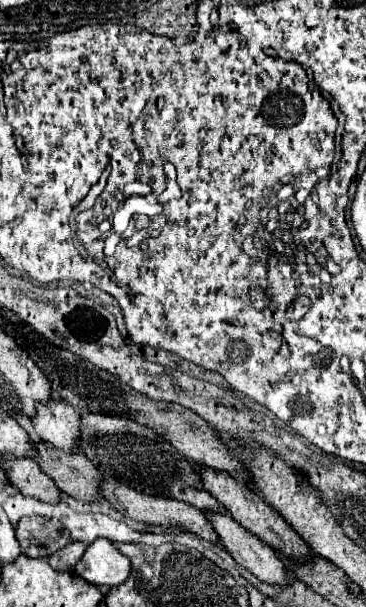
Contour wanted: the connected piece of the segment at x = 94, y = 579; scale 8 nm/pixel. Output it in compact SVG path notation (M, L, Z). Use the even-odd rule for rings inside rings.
M97 537L75 565L75 575L97 587L121 585L129 573L131 561L105 537Z

